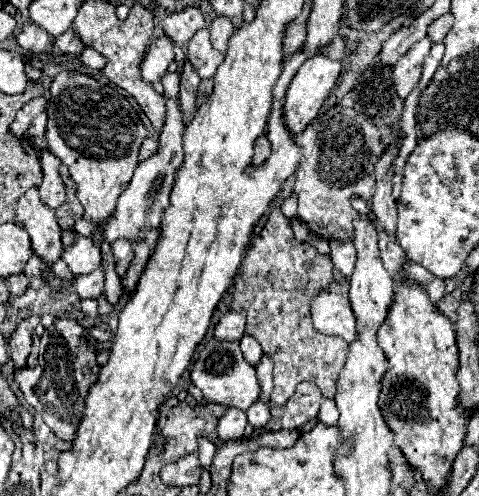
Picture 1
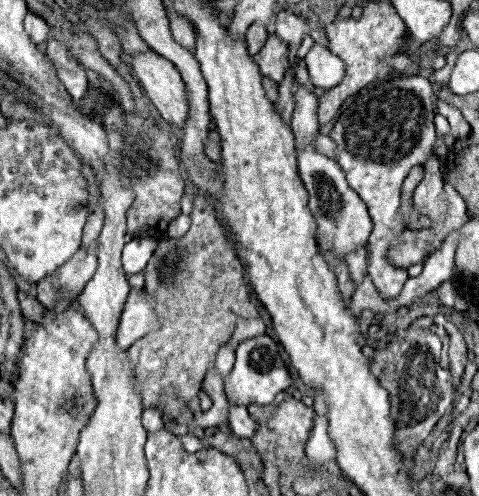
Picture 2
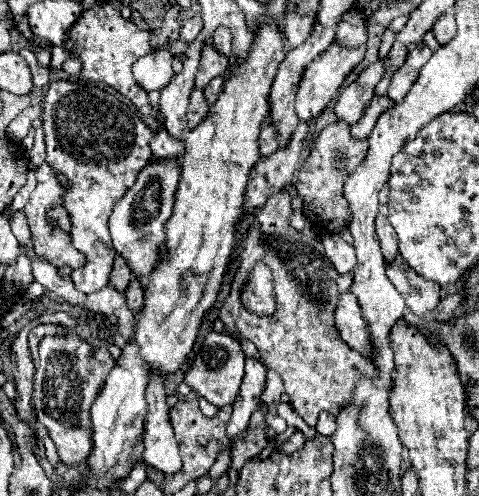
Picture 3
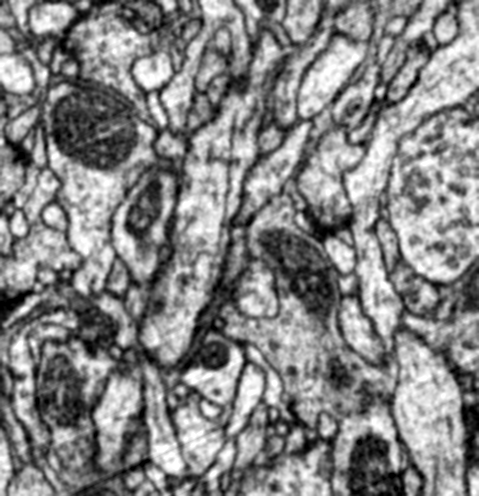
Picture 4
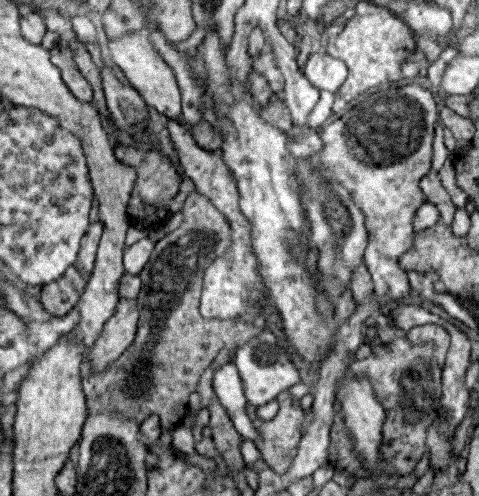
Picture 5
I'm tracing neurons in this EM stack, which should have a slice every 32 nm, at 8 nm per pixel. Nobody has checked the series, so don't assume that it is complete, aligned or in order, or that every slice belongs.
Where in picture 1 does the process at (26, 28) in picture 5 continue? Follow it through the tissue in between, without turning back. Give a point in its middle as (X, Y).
(437, 33)

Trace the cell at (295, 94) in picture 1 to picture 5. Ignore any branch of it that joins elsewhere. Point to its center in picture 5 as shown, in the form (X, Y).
(141, 65)

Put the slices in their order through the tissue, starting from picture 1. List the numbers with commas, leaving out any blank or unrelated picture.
1, 2, 3, 4, 5

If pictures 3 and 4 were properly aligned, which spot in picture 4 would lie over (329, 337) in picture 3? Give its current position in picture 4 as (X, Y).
(329, 337)

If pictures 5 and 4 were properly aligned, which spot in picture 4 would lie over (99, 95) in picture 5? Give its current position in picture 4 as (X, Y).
(379, 95)

